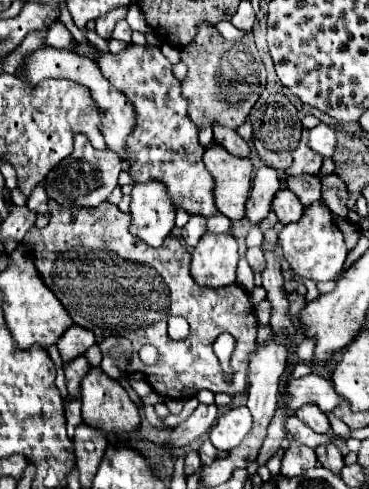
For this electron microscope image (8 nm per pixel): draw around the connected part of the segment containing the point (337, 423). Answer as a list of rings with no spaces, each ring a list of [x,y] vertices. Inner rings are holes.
[[[332,412],[326,413],[326,415],[330,424],[332,424],[332,430],[334,430],[338,436],[342,436],[344,440],[348,440],[348,438],[350,438],[350,434],[352,434],[352,430],[350,430],[342,420],[336,420]]]

